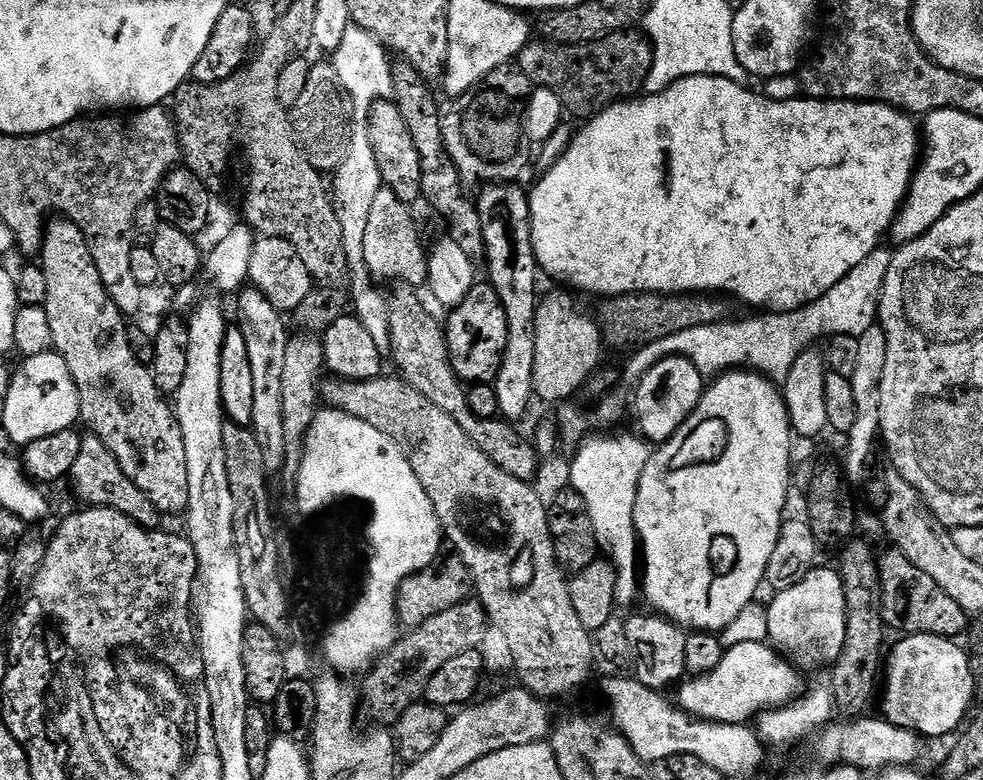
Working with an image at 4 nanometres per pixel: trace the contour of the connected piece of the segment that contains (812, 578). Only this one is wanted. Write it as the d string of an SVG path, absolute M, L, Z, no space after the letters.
M820 567L809 568L806 575L801 576L796 583L776 592L768 608L767 639L800 670L827 669L835 664L846 642L848 606L844 583L835 567Z

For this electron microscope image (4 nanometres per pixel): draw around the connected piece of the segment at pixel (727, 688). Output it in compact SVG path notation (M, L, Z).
M744 640L729 647L712 671L685 679L678 688L679 707L700 720L743 725L751 721L751 716L783 708L801 691L801 673L771 643L763 643Z

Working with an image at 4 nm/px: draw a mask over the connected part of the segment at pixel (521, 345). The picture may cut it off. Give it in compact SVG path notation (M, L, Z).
M500 204L492 212L493 220L490 219L484 225L485 254L487 256L486 269L488 268L487 283L492 284L498 292L498 298L504 307L508 319L508 333L502 341L502 359L499 363L499 372L494 379L496 386L496 404L500 407L499 415L509 422L520 422L528 412L528 403L534 400L534 362L536 361L536 283L542 277L542 269L536 262L536 246L530 239L527 227L520 224L512 224L508 217L508 208Z

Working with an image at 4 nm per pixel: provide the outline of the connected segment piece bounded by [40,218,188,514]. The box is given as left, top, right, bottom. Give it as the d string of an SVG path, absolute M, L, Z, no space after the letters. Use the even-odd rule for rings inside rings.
M54 218L46 226L46 235L43 237L43 245L40 251L40 266L46 276L47 293L42 305L48 314L50 332L52 334L52 348L64 359L70 374L76 383L76 389L80 395L80 420L88 423L93 433L101 440L109 437L114 430L114 424L122 422L120 416L120 404L118 400L128 398L136 404L128 404L130 408L136 408L138 414L148 414L148 426L150 430L158 432L158 464L154 464L154 470L162 470L168 478L166 484L166 500L162 500L164 514L183 513L188 507L188 474L186 466L186 442L181 438L182 430L174 419L173 409L168 404L153 373L145 365L136 360L135 351L128 337L129 325L125 313L120 311L112 296L106 290L106 286L100 277L100 271L96 265L96 258L92 255L92 249L88 237L80 227L67 218ZM104 368L112 368L112 374L102 372ZM112 376L112 398L110 388L102 388L102 382L106 386L106 378Z

